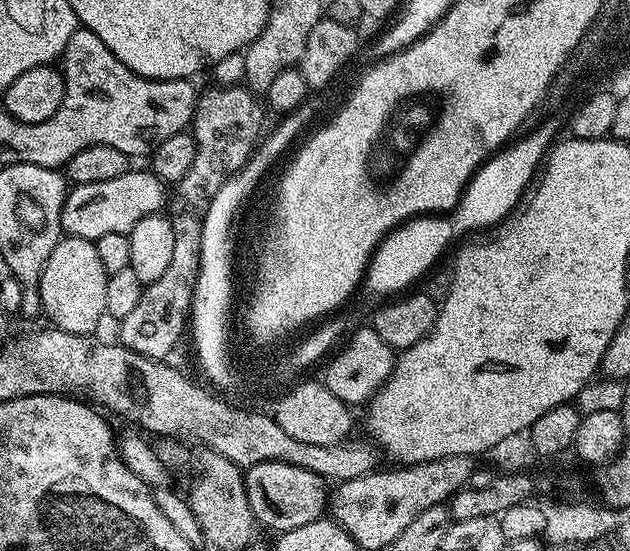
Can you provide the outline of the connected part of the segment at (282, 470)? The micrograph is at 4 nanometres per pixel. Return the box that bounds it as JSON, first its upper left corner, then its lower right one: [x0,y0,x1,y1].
[245,461,328,533]

